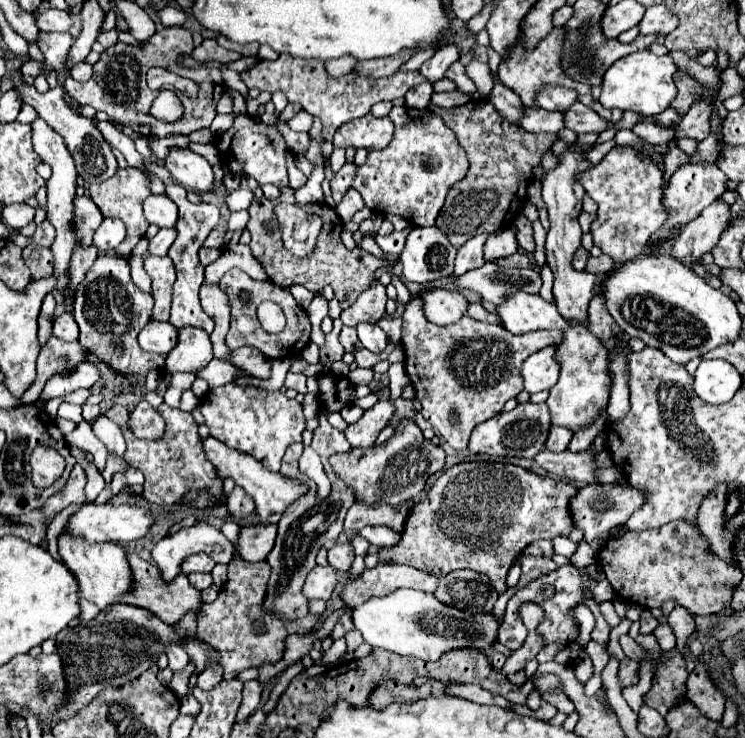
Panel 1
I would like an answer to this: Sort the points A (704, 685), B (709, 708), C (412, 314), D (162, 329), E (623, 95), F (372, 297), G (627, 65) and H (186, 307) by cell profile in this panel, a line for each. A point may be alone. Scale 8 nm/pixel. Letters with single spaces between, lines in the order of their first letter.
A B
C
D
E G
F
H

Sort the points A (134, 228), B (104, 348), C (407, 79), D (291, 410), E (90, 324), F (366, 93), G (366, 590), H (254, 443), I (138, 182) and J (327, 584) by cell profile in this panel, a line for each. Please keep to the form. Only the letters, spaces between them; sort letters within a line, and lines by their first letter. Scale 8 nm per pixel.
A I
B E
C F
D H
G
J

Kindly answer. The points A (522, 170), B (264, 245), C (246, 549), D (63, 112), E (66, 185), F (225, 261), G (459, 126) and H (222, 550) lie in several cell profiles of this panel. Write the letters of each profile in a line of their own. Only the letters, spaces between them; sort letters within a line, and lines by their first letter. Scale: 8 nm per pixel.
A G
B
C
D
E
F
H

